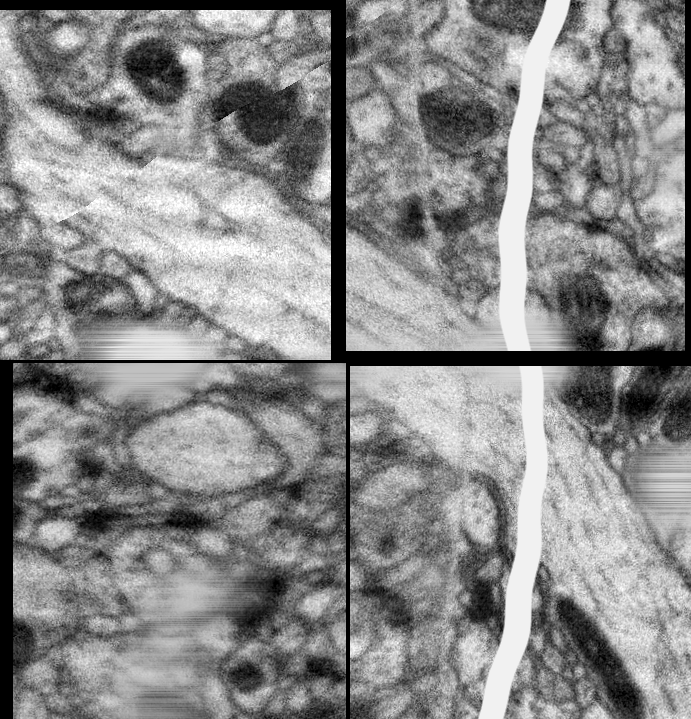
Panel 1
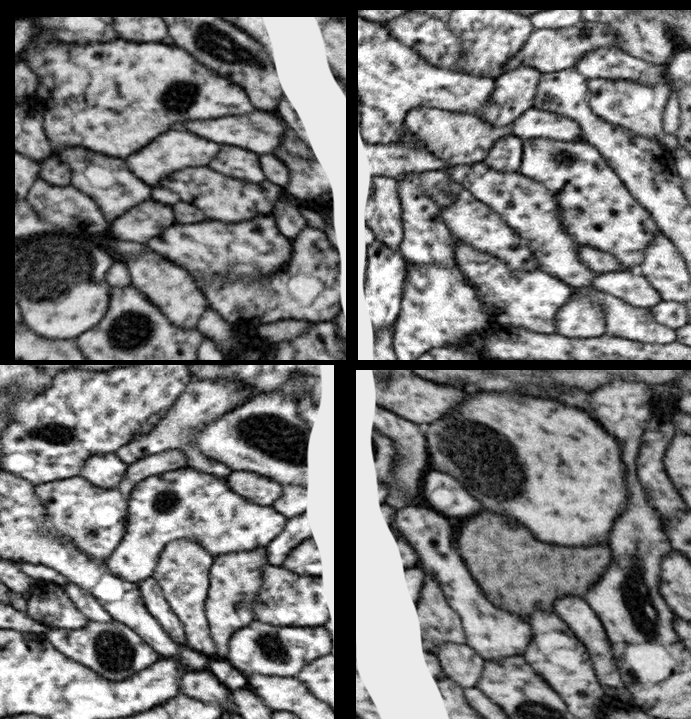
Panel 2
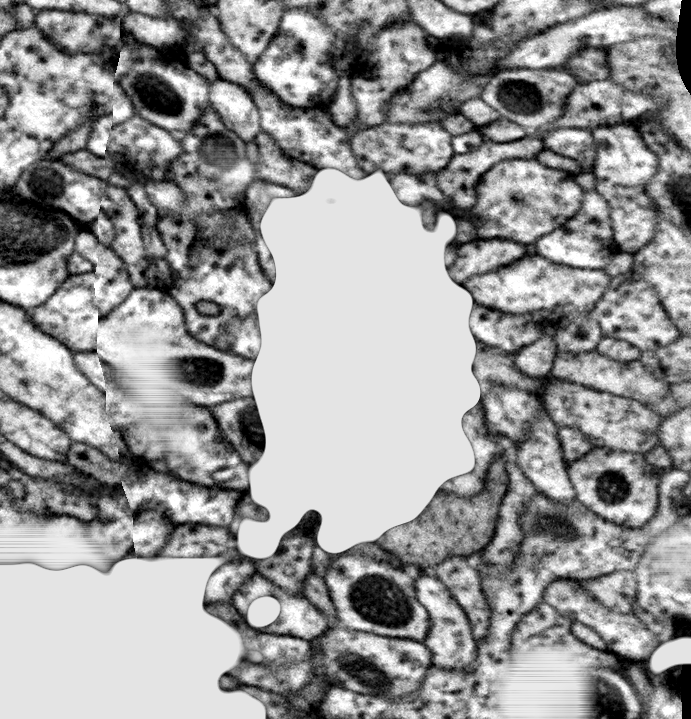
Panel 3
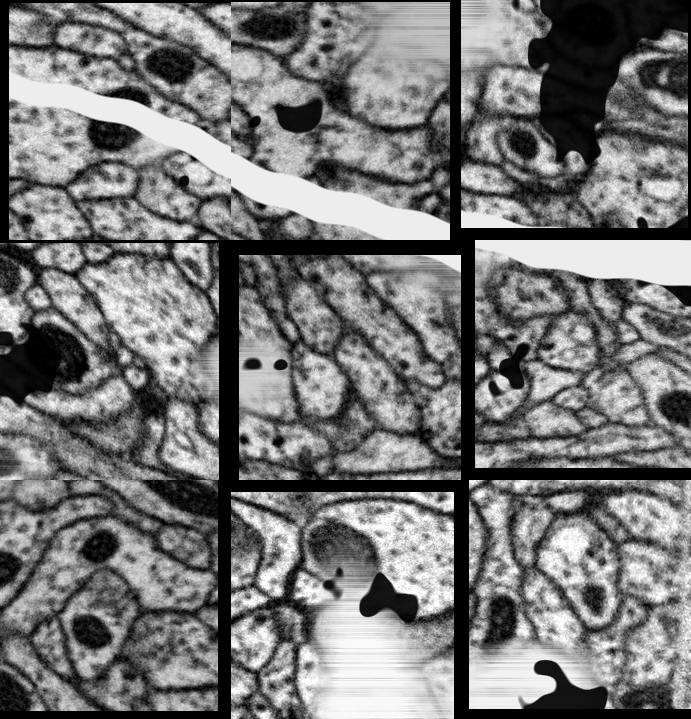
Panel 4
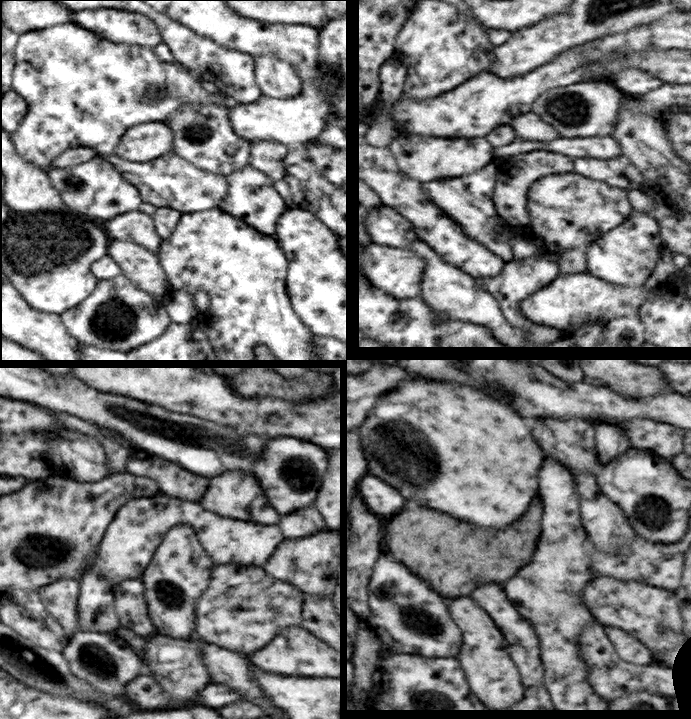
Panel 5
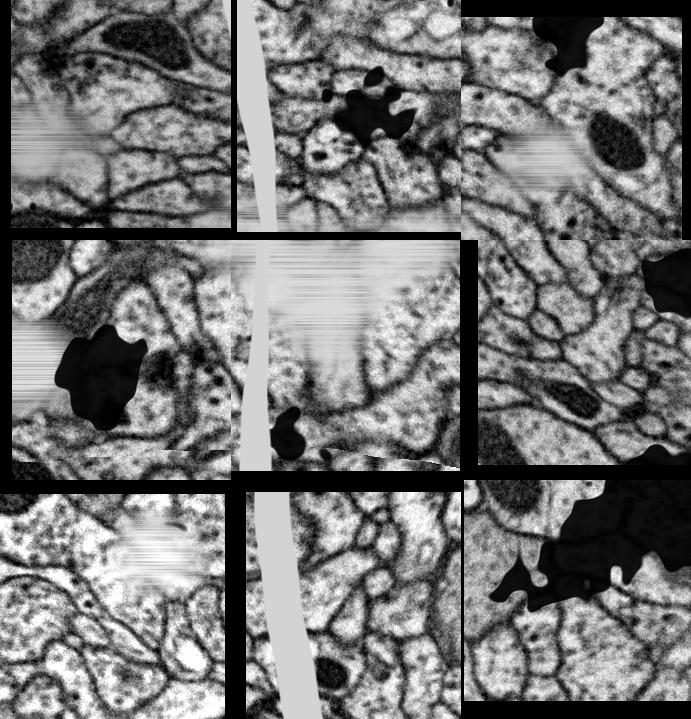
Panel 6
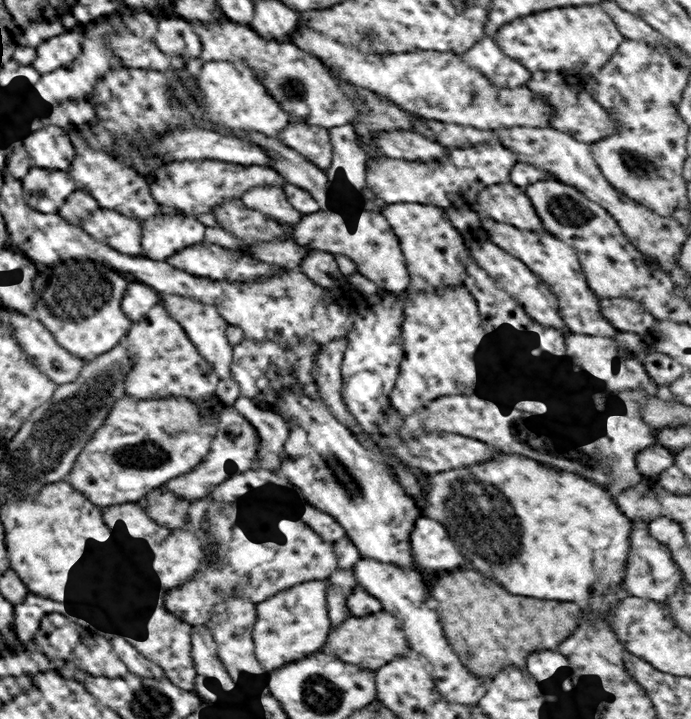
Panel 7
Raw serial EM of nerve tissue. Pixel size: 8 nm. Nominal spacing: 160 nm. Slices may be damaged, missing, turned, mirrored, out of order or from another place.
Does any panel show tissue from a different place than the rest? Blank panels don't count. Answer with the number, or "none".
1

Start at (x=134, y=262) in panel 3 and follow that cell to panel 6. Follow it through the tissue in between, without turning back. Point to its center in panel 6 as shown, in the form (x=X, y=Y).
(x=131, y=171)

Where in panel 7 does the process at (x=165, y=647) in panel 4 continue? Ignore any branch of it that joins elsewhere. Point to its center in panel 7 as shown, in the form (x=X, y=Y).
(x=372, y=642)

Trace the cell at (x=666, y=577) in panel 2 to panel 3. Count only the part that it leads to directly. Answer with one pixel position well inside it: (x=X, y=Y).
(x=617, y=591)

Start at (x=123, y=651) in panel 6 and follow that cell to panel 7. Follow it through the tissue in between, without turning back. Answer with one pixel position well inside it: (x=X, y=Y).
(x=140, y=666)

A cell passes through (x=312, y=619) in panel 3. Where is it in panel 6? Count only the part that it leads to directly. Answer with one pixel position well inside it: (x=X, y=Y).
(x=327, y=669)

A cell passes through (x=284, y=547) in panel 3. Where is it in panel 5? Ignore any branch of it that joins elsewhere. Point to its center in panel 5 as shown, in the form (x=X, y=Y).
(x=320, y=616)

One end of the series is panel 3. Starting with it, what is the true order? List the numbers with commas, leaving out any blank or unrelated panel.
3, 5, 4, 2, 7, 6

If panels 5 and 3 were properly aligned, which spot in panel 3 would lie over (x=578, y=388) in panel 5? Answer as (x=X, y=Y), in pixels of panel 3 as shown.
(x=546, y=374)

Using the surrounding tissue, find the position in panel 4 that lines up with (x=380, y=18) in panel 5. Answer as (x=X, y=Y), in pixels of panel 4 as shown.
(x=326, y=53)

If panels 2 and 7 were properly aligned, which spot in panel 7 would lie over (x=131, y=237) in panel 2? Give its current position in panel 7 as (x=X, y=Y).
(x=154, y=259)

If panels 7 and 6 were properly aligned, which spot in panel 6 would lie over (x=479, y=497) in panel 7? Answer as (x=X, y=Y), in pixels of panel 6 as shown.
(x=484, y=431)

